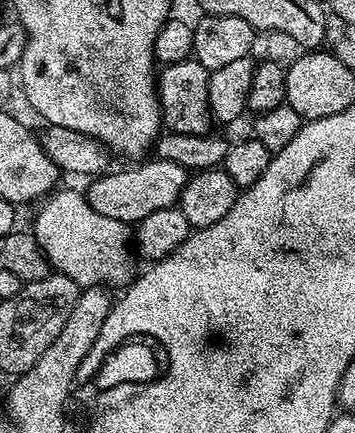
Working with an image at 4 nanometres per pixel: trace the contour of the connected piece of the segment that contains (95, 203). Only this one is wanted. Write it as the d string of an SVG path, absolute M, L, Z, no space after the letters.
M149 158L136 165L129 165L126 171L113 169L106 174L96 176L90 182L93 184L90 185L89 191L84 192L85 200L89 202L91 209L103 213L103 217L115 217L115 221L136 225L143 217L156 213L158 209L178 206L190 172L175 161Z

